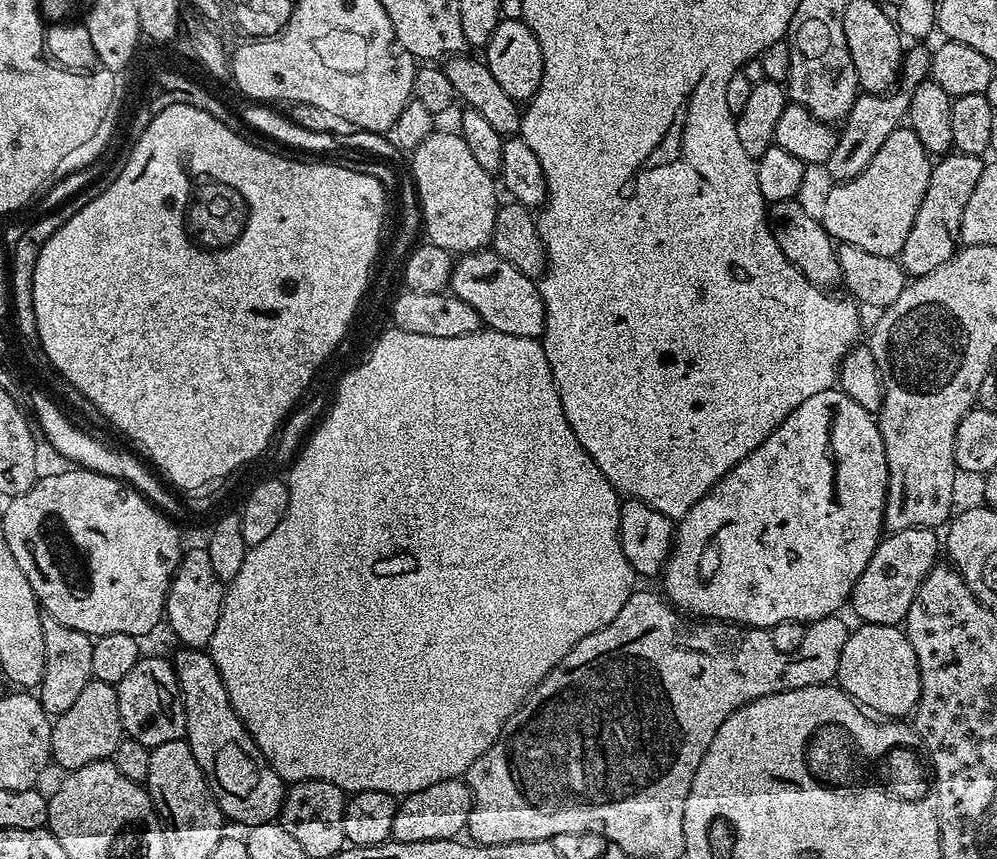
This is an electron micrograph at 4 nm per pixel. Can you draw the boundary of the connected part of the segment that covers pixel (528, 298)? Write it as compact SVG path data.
M491 250L465 252L453 263L450 281L451 295L462 298L478 310L481 321L491 331L514 334L518 338L540 340L544 335L546 314L540 289L533 277L522 274L506 262L506 258Z

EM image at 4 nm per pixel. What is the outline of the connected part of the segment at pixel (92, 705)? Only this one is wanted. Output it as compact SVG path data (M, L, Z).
M92 679L82 694L78 694L74 706L70 706L66 714L52 720L52 760L63 770L71 770L95 760L109 759L124 735L118 714L116 685Z

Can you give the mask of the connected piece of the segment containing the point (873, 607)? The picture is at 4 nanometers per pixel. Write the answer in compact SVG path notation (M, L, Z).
M907 528L885 535L880 544L874 550L870 562L866 562L866 570L862 570L862 578L854 586L850 597L850 608L856 611L857 621L865 624L895 624L903 625L908 618L908 611L922 586L922 582L930 574L930 570L936 567L938 557L942 552L942 540L931 528Z

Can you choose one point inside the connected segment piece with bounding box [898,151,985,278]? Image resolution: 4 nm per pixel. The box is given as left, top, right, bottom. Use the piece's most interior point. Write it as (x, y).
(934, 238)

